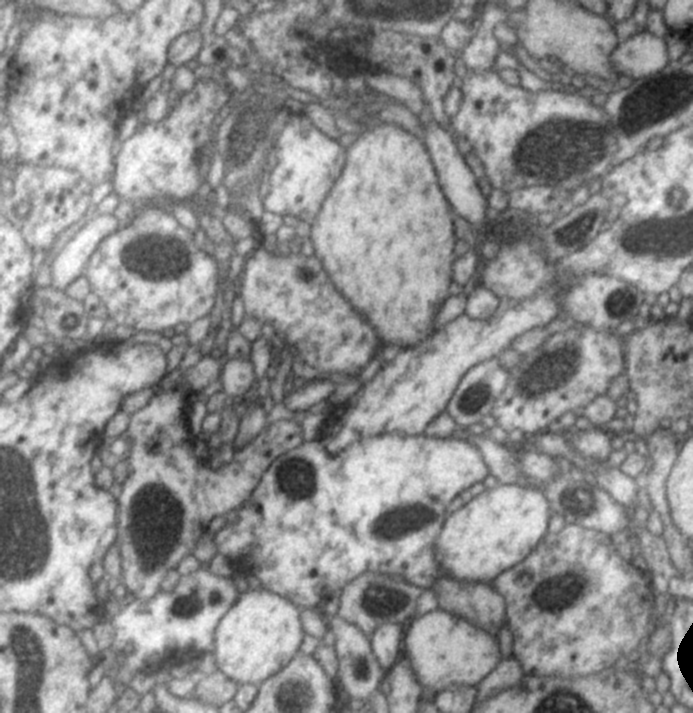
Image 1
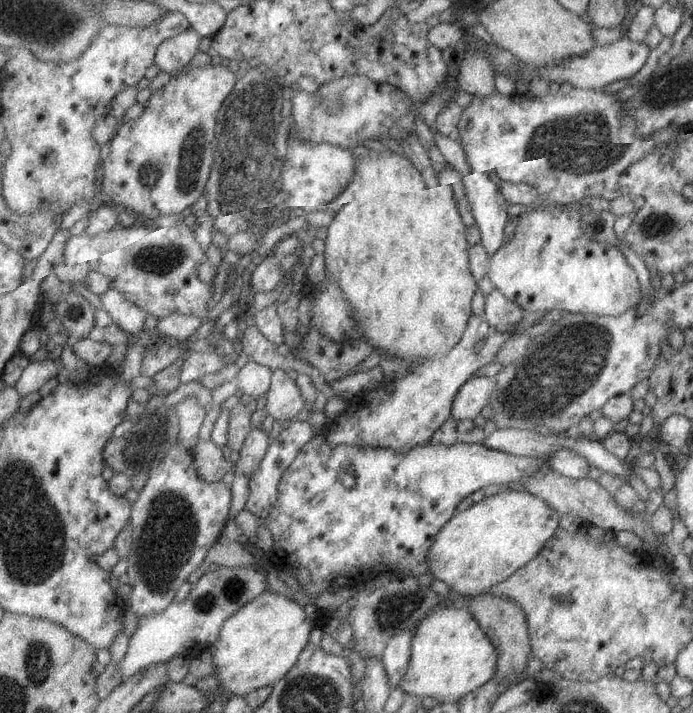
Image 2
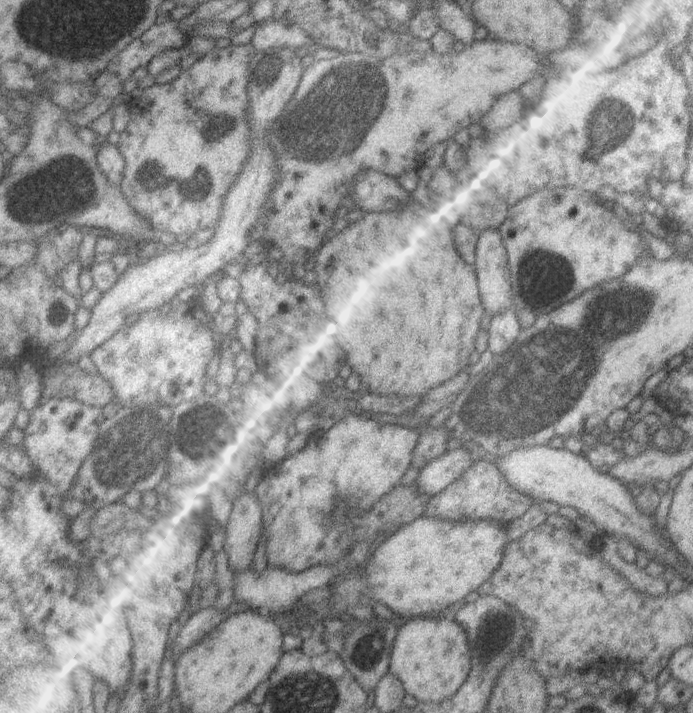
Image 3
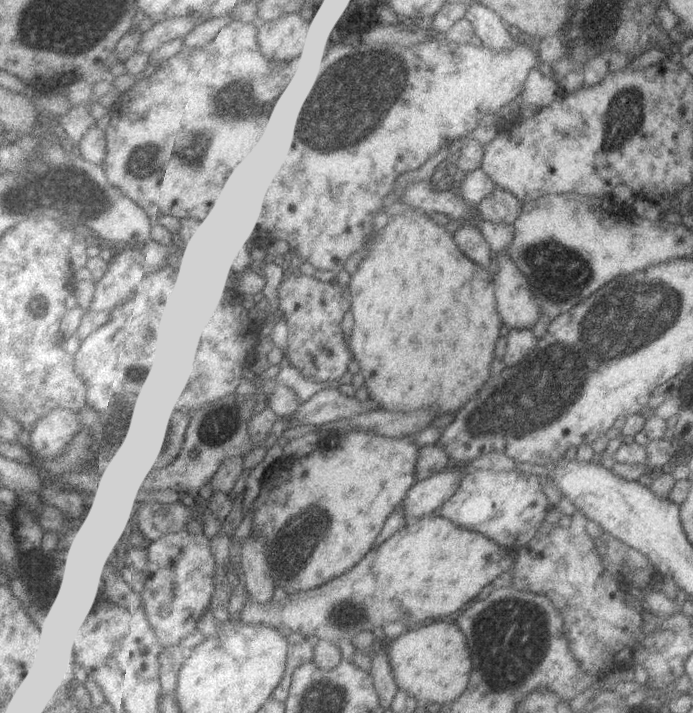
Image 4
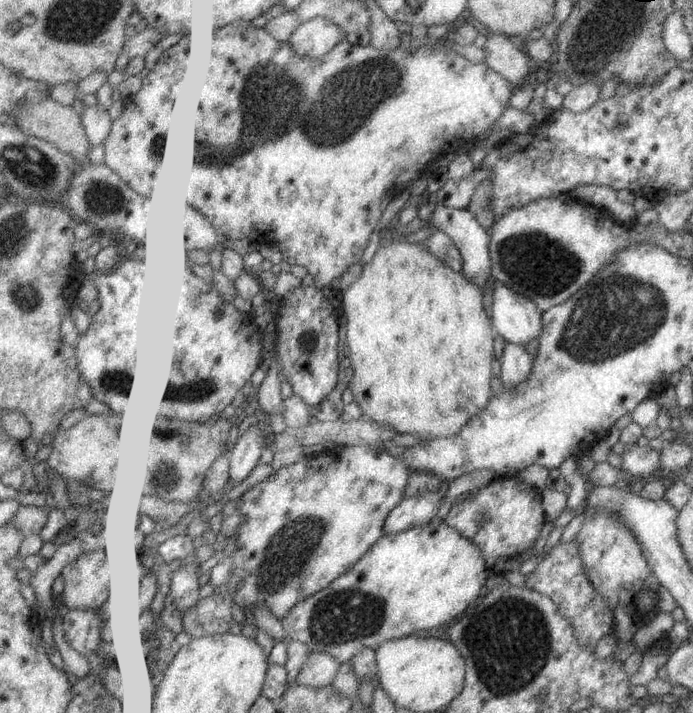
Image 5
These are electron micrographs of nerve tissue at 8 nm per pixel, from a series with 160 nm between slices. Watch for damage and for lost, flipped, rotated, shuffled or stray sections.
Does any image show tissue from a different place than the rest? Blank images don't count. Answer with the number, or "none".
none

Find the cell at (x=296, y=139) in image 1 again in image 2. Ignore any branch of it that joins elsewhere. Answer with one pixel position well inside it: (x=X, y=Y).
(x=314, y=174)

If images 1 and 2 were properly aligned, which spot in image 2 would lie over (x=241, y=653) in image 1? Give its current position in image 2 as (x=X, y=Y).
(x=252, y=650)

